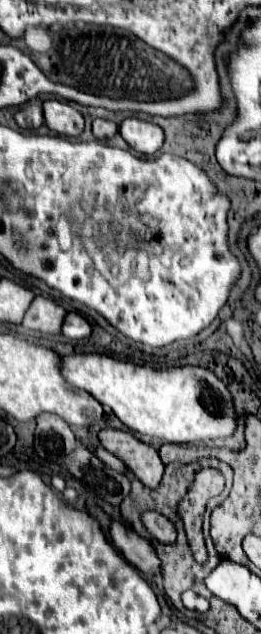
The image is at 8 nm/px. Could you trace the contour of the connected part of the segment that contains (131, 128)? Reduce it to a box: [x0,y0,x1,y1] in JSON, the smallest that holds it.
[119,118,163,154]

